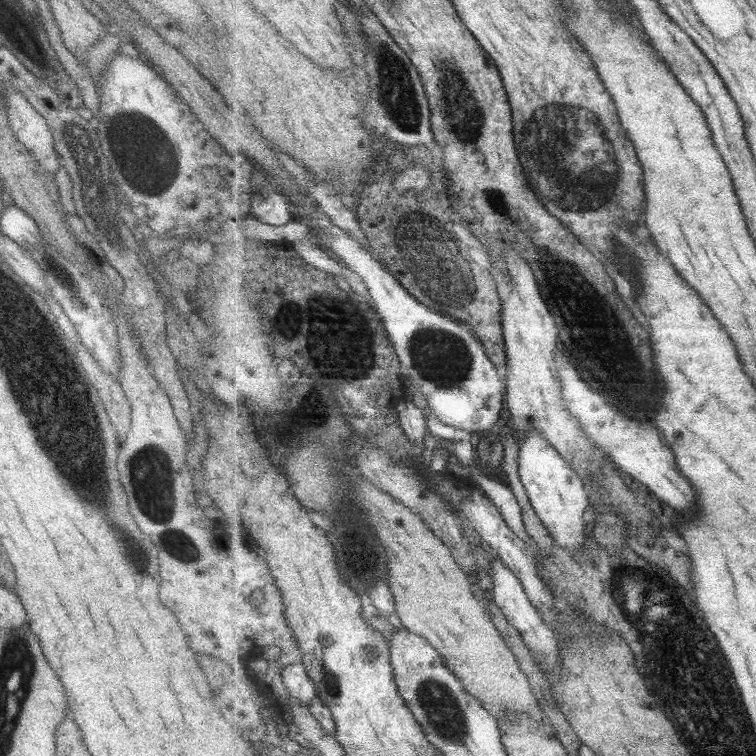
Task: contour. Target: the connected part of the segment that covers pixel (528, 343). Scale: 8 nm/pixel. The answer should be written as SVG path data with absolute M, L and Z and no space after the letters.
M506 248L505 262L507 262L507 271L510 272L507 283L510 292L507 300L503 302L502 311L504 339L508 356L506 408L512 416L516 433L528 432L530 428L540 430L543 436L555 446L557 452L570 464L570 467L575 469L579 476L586 478L590 472L596 472L596 470L602 468L602 460L607 456L604 456L603 452L597 448L595 441L588 437L578 418L566 406L566 400L562 395L560 364L557 360L559 351L559 328L557 328L557 322L555 322L553 314L549 312L545 300L541 298L538 279L527 261L523 260L513 248Z

